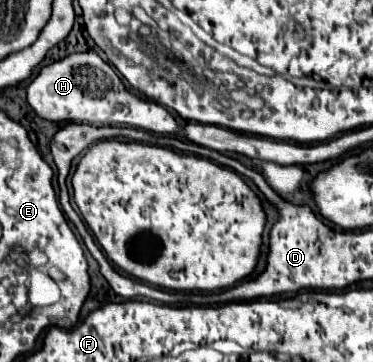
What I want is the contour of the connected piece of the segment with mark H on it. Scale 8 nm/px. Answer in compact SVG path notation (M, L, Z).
M95 52L69 54L39 70L27 86L27 102L37 116L53 122L81 122L81 124L121 124L135 126L157 134L175 134L179 124L157 102L131 94L115 70L103 62Z

